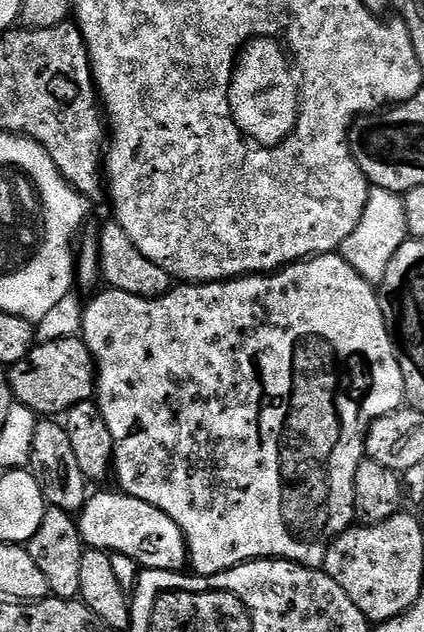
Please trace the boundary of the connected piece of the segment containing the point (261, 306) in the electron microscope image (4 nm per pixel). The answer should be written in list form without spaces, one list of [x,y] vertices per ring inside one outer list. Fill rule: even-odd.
[[[334,252],[292,262],[268,276],[177,284],[160,298],[140,298],[108,288],[102,291],[90,302],[84,303],[79,337],[88,346],[96,366],[95,401],[110,432],[111,470],[115,478],[117,474],[120,493],[130,494],[135,500],[143,500],[159,508],[179,526],[189,548],[192,573],[202,578],[258,560],[297,562],[310,568],[324,567],[330,542],[355,522],[355,468],[359,468],[363,461],[365,433],[375,420],[402,409],[406,401],[405,381],[397,363],[397,350],[385,326],[374,283],[363,280],[340,253]],[[284,438],[285,486],[281,483],[281,441]]]

